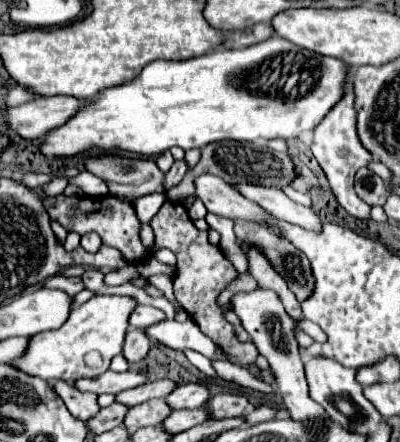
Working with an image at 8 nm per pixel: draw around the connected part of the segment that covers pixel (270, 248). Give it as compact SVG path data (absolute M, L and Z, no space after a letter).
M235 220L235 234L243 244L259 248L259 252L271 262L283 280L287 280L287 286L299 302L303 302L303 298L313 292L315 282L311 276L309 260L289 240L283 240L281 236L271 234L267 228L247 220Z

